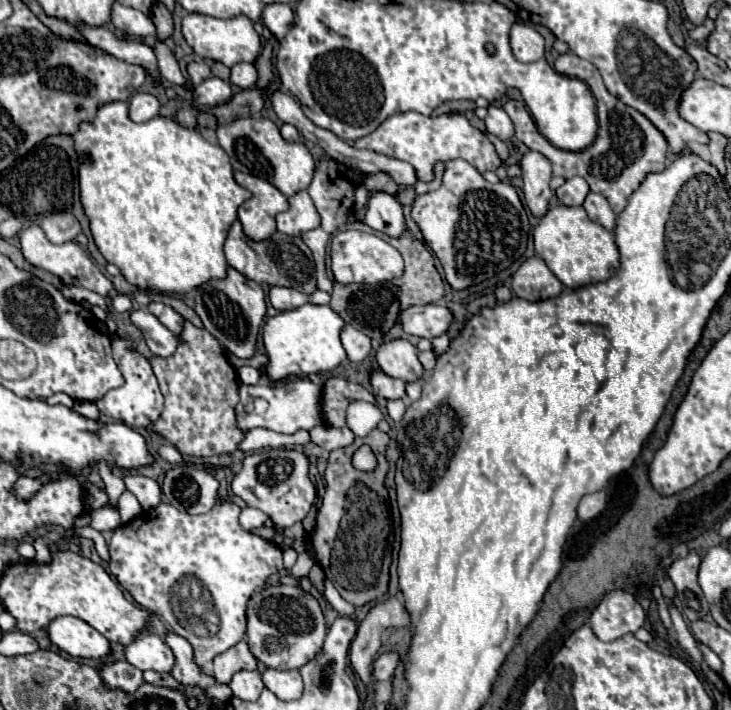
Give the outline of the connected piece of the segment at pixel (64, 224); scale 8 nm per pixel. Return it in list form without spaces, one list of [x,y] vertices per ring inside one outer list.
[[[60,212],[60,214],[48,214],[48,218],[42,220],[42,230],[46,232],[50,242],[64,244],[76,240],[76,236],[82,232],[82,226],[74,214]]]

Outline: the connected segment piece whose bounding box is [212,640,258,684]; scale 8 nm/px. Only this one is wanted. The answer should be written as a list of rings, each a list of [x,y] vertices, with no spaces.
[[[242,640],[230,650],[218,654],[212,662],[212,674],[218,682],[228,684],[238,670],[256,670],[258,660],[248,650],[248,644]]]

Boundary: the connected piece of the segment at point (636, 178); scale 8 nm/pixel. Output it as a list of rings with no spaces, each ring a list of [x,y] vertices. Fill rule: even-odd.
[[[566,52],[556,58],[554,70],[562,72],[564,76],[570,76],[570,78],[580,78],[592,90],[592,94],[598,102],[598,124],[600,124],[600,130],[598,130],[594,144],[582,152],[568,152],[568,150],[560,150],[560,148],[552,146],[538,132],[536,124],[530,118],[528,108],[522,102],[508,100],[504,104],[504,110],[510,116],[510,120],[514,122],[516,138],[522,140],[530,150],[544,154],[552,162],[554,176],[562,176],[562,178],[582,176],[590,184],[590,190],[602,194],[610,202],[614,214],[620,214],[628,202],[628,196],[642,184],[642,180],[648,174],[660,172],[666,168],[666,154],[668,154],[666,138],[638,110],[622,104],[616,96],[610,94],[606,90],[606,86],[602,84],[602,76],[600,76],[598,68],[594,64],[590,64],[588,60],[582,60],[576,54]]]

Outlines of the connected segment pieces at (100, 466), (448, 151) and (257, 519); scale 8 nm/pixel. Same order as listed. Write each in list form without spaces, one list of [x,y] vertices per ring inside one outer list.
[[[96,462],[96,470],[100,472],[100,476],[102,476],[102,480],[104,480],[104,484],[106,484],[106,494],[108,494],[108,506],[112,506],[114,510],[118,508],[118,498],[120,498],[120,494],[126,490],[126,486],[124,486],[124,482],[118,478],[118,476],[114,476],[112,472],[110,472],[110,468],[106,466],[106,462]]]
[[[412,110],[410,112],[398,112],[398,114],[392,114],[390,118],[386,118],[372,134],[358,138],[354,142],[354,146],[410,162],[416,168],[416,176],[424,182],[430,182],[434,178],[432,166],[438,160],[462,158],[468,164],[472,164],[478,172],[486,172],[486,170],[494,172],[498,166],[502,166],[502,160],[498,158],[492,142],[480,130],[476,130],[466,120],[466,116],[460,112],[440,114],[436,118],[422,116],[418,112],[412,112]]]
[[[244,508],[240,514],[240,524],[244,530],[256,530],[260,528],[264,522],[268,520],[268,516],[264,512],[258,512],[256,508]]]

